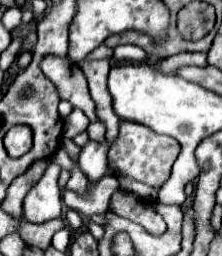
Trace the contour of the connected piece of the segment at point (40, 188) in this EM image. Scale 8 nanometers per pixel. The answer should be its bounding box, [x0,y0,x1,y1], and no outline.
[22,161,62,223]

